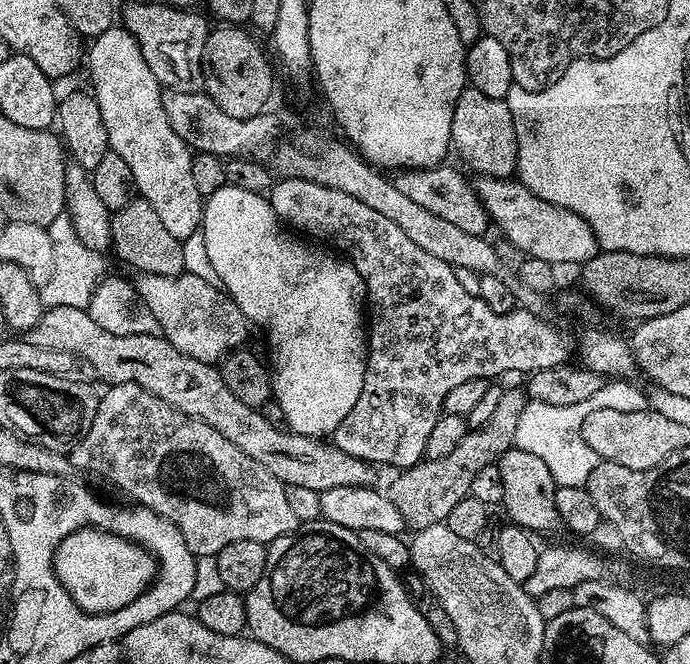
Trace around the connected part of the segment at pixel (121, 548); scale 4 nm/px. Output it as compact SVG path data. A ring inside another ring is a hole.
M79 528L74 534L70 534L56 548L56 557L52 563L56 571L56 577L62 582L62 586L78 602L82 610L93 614L122 610L122 606L130 606L134 598L138 598L148 587L154 583L158 571L156 557L142 544L128 539L123 534L117 534L102 528Z

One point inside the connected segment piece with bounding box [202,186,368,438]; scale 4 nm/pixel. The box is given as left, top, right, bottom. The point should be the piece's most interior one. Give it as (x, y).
(311, 303)

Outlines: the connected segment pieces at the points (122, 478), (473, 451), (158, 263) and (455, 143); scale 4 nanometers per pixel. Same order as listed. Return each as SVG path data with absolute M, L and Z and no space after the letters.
M113 384L103 390L105 392L101 391L96 401L94 422L88 433L67 453L68 460L77 473L93 472L94 475L109 480L114 487L121 488L128 496L133 496L136 499L133 501L137 505L154 510L154 514L169 520L180 531L186 546L190 546L193 556L217 556L222 550L222 546L230 546L230 542L249 540L267 546L279 536L290 534L298 526L298 521L294 518L294 513L286 499L284 483L278 478L274 478L274 474L270 474L270 470L266 470L266 466L258 466L258 462L254 462L254 458L250 458L250 454L242 454L242 450L238 450L238 446L234 446L234 442L230 442L230 438L222 438L222 434L218 434L218 430L214 430L214 426L206 426L206 422L202 422L198 418L190 418L190 414L182 414L182 410L162 402L162 398L150 394L137 384Z
M505 387L502 398L498 398L498 406L490 413L490 422L468 431L455 450L446 454L446 458L425 458L412 468L405 468L393 475L396 477L386 487L386 495L390 502L394 502L409 529L419 530L447 521L450 510L454 510L454 506L458 506L458 502L469 495L470 482L474 482L478 470L487 464L497 463L501 454L515 445L518 418L522 418L525 403L526 392L523 387Z
M134 198L124 208L119 209L112 216L112 243L111 251L116 251L116 256L124 264L129 264L132 268L137 268L137 273L162 274L163 276L178 276L186 268L186 248L181 240L174 238L166 230L162 218L158 218L158 213L154 211L154 206L142 198Z
M466 86L454 106L451 147L480 176L509 179L516 172L518 142L507 99L486 98L482 90Z

